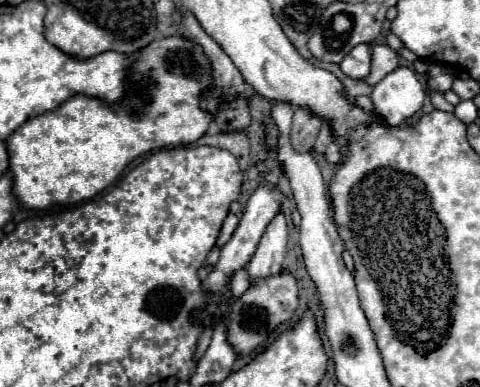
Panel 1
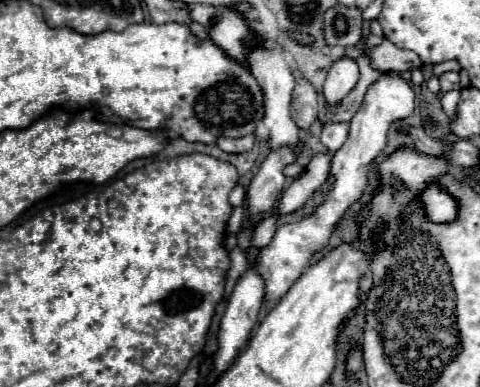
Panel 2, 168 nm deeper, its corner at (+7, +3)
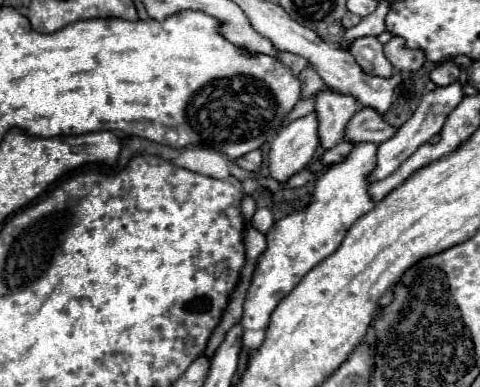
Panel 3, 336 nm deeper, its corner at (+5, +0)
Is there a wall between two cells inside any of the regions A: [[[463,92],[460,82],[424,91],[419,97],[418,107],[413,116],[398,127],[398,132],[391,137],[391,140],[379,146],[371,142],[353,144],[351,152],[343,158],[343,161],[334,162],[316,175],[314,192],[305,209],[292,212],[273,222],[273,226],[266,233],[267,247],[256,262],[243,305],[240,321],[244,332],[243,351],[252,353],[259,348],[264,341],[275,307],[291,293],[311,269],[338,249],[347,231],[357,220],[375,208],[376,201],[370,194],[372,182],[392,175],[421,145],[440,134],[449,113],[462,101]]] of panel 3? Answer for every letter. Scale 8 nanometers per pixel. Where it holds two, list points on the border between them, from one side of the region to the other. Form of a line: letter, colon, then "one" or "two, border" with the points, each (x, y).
A: two, border (378, 146), (376, 148), (374, 170), (369, 177), (372, 181)

